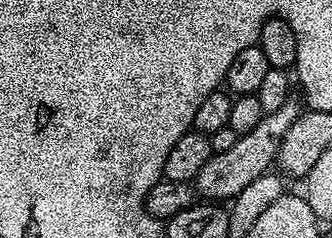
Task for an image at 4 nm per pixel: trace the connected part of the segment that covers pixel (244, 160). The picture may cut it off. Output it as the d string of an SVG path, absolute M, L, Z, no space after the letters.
M290 98L285 105L280 106L279 110L262 116L259 126L255 126L255 130L240 133L235 146L231 146L231 150L214 152L213 157L207 162L207 166L203 166L203 170L199 170L195 181L196 195L209 202L229 202L233 197L239 195L249 183L255 182L255 178L270 171L274 167L277 151L287 130L291 130L291 122L295 122L299 115L299 107L297 108L295 100Z

